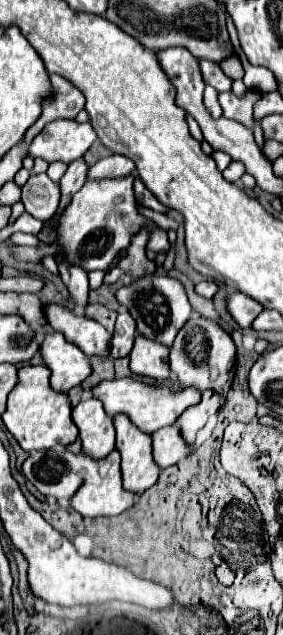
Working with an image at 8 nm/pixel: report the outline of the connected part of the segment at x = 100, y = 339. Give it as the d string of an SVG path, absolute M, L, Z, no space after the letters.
M45 304L43 314L45 314L47 324L53 330L65 334L69 342L81 346L87 356L91 354L107 356L109 354L111 334L99 322L83 314L75 314L69 308L59 306L59 304Z

